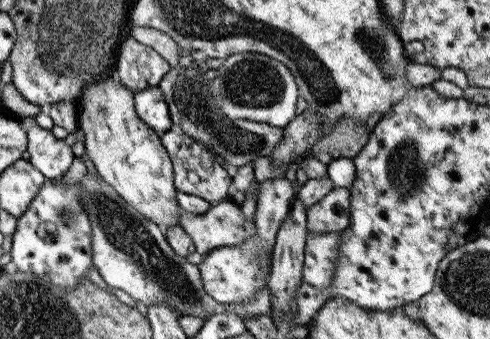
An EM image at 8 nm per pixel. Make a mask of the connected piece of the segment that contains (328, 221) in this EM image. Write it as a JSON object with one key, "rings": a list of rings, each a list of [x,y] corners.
{"rings":[[[331,189],[319,202],[306,210],[308,232],[336,232],[345,230],[350,221],[350,190]]]}

